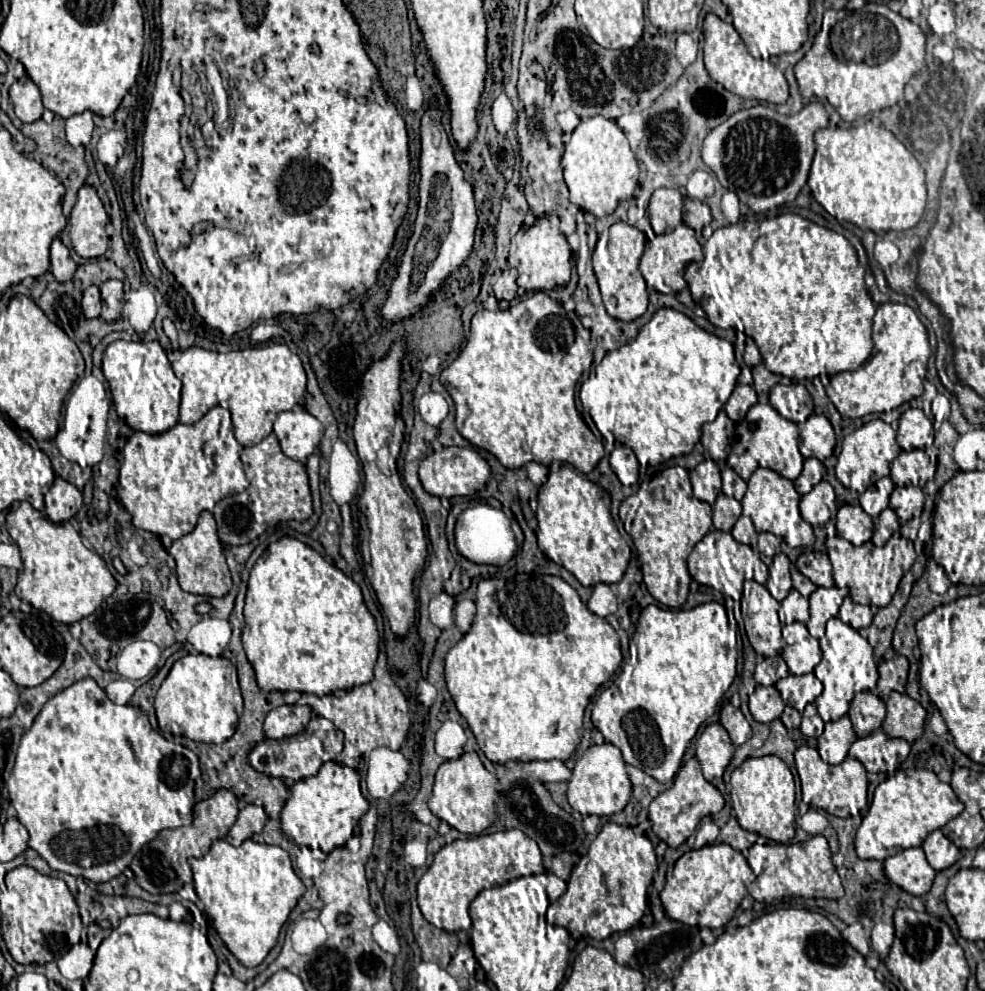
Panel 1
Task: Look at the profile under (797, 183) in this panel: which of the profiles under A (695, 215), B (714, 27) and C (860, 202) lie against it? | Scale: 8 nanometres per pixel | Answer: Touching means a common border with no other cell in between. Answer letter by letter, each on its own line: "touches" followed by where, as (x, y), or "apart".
A: apart
B: touches (765, 103)
C: touches (814, 152)

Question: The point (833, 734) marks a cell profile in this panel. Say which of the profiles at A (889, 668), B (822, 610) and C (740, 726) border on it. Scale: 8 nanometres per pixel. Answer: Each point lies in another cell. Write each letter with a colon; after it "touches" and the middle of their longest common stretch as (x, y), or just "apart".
A: apart
B: apart
C: apart

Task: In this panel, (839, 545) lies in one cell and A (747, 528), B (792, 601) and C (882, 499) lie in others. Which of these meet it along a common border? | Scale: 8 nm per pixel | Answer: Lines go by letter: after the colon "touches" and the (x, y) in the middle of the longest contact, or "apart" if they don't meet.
A: apart
B: apart
C: apart

